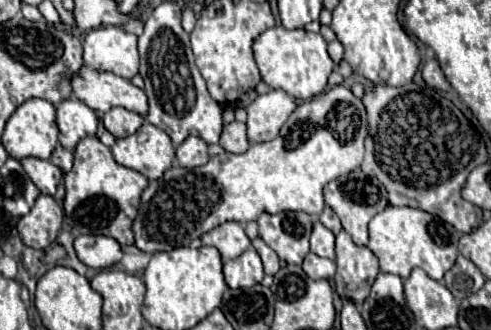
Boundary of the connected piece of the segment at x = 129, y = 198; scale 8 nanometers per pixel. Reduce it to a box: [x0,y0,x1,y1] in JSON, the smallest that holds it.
[65,135,147,245]

